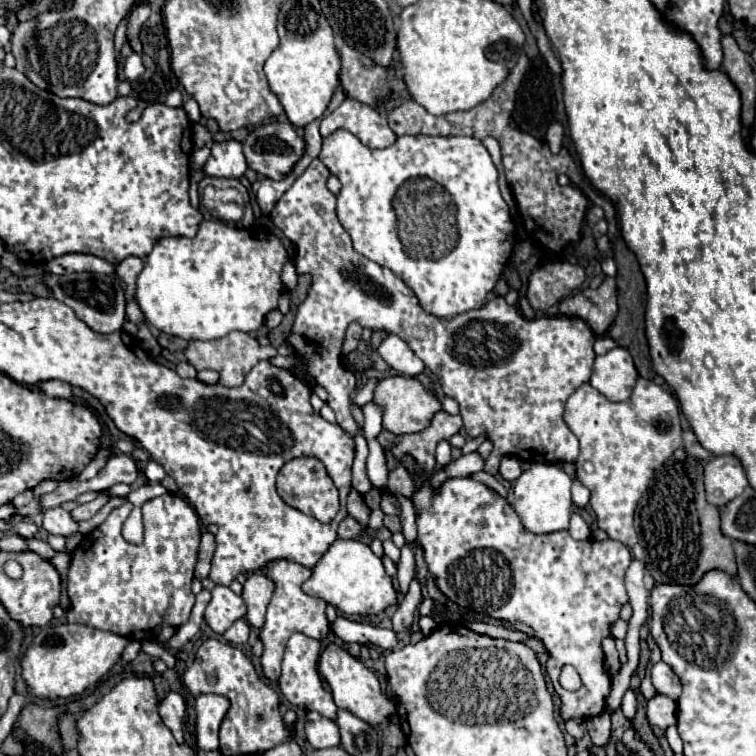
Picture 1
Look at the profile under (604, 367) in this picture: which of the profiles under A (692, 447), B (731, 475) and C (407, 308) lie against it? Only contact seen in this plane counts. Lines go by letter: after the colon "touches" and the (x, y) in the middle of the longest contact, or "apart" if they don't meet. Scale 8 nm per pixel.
A: apart
B: apart
C: touches (592, 368)

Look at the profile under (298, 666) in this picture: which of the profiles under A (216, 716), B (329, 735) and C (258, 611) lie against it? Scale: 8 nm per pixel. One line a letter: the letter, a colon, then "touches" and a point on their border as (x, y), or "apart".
A: apart
B: touches (322, 715)
C: apart

